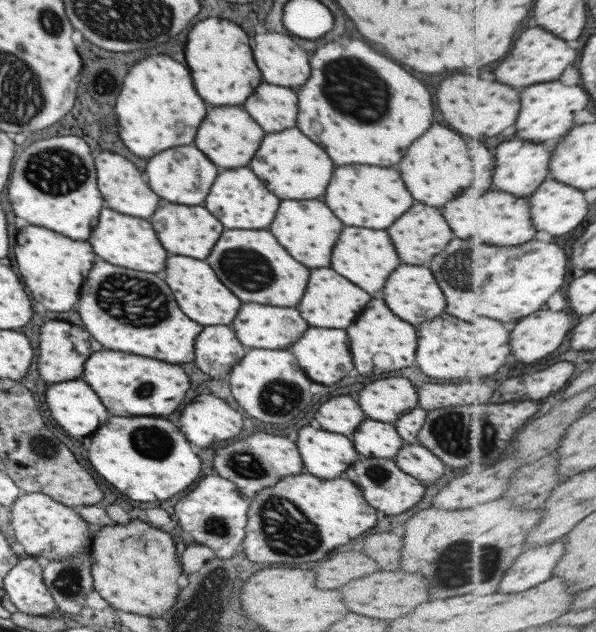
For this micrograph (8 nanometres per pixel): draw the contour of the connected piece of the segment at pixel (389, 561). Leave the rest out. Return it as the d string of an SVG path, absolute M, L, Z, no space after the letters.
M380 532L367 536L365 552L379 562L379 570L394 570L399 568L399 550L401 550L401 536L391 532Z

